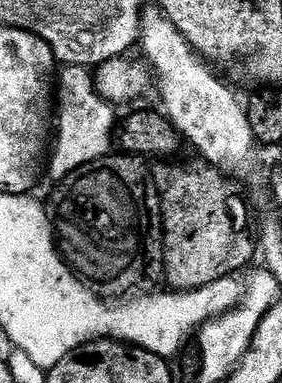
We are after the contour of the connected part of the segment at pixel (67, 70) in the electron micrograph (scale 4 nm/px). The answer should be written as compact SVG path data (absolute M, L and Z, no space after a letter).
M65 65L61 70L55 81L55 140L47 161L47 173L57 181L72 178L78 171L110 156L109 148L115 145L115 109L101 96L94 74L84 65Z

